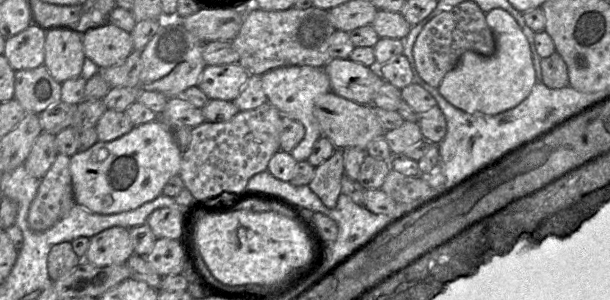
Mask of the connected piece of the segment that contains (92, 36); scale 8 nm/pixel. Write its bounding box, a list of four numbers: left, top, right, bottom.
[82,22,134,68]

